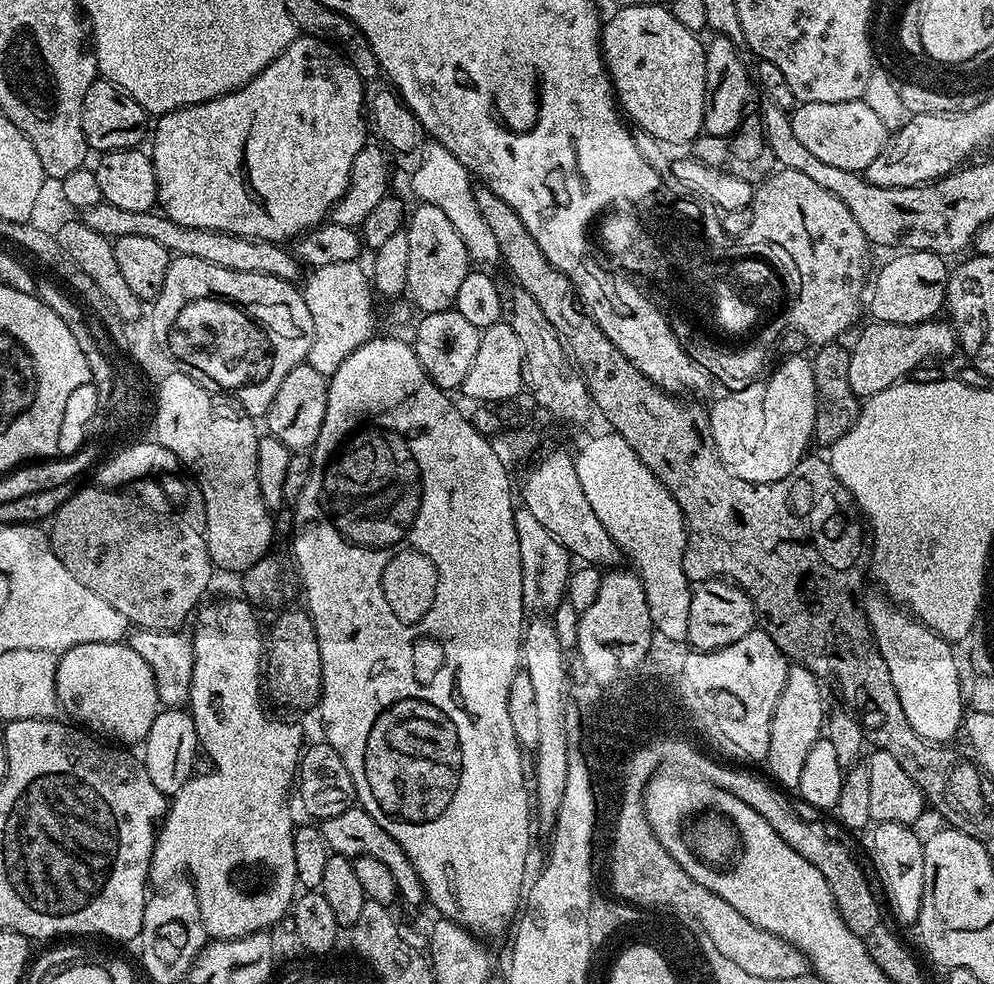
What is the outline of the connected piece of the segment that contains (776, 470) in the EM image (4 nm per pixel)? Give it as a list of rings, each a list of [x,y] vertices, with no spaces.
[[[806,355],[792,356],[786,359],[778,368],[778,370],[771,372],[762,379],[743,387],[740,391],[728,392],[724,397],[718,399],[713,405],[709,407],[709,420],[711,422],[711,434],[714,435],[715,445],[718,446],[719,456],[722,458],[728,469],[743,481],[748,481],[751,484],[773,484],[780,481],[793,472],[793,467],[797,462],[805,457],[805,452],[808,444],[811,445],[815,435],[816,429],[816,408],[817,408],[817,387],[814,386],[814,372],[811,359]]]

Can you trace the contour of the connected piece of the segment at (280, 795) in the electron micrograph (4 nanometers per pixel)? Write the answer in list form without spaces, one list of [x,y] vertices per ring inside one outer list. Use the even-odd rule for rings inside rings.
[[[243,598],[237,600],[216,600],[213,604],[205,603],[203,607],[195,613],[194,621],[196,625],[190,631],[192,641],[192,650],[194,652],[194,668],[190,678],[190,694],[188,695],[187,707],[194,718],[194,730],[199,747],[208,755],[208,760],[212,763],[212,769],[209,772],[193,775],[192,779],[187,780],[178,790],[175,796],[171,797],[168,805],[168,811],[164,813],[164,819],[159,825],[156,834],[155,855],[169,856],[172,860],[181,860],[188,867],[187,875],[190,877],[190,883],[196,888],[196,897],[198,906],[202,914],[204,931],[212,940],[233,940],[249,936],[255,932],[272,930],[272,927],[280,919],[289,915],[290,909],[294,903],[294,897],[298,892],[296,883],[296,867],[294,866],[294,823],[292,824],[292,812],[288,809],[288,791],[293,791],[294,777],[298,772],[300,754],[305,747],[304,732],[296,724],[291,724],[288,720],[279,720],[276,716],[271,716],[266,709],[260,705],[260,692],[262,696],[262,661],[266,656],[266,636],[260,632],[260,620],[257,609],[249,604]]]

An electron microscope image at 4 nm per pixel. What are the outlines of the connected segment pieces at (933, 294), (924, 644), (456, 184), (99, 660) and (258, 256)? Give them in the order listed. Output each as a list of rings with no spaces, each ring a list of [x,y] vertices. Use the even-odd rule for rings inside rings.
[[[904,250],[893,256],[896,257],[886,261],[877,276],[875,273],[870,288],[871,319],[882,323],[918,324],[939,317],[946,304],[944,289],[950,275],[949,261],[933,252]]]
[[[877,594],[869,600],[865,599],[863,605],[864,613],[868,616],[868,625],[872,628],[872,637],[876,639],[882,658],[886,658],[886,666],[890,666],[890,678],[894,682],[894,690],[898,690],[902,710],[906,710],[906,722],[914,726],[914,730],[923,740],[931,740],[937,746],[951,741],[948,739],[956,731],[961,731],[966,715],[966,709],[959,698],[962,672],[956,665],[955,654],[952,653],[953,645],[883,595]]]
[[[435,142],[423,145],[418,163],[420,165],[412,172],[412,192],[417,196],[415,199],[425,204],[438,206],[438,210],[445,212],[446,218],[450,218],[454,230],[458,230],[462,242],[466,242],[469,261],[476,263],[477,260],[480,263],[477,265],[480,266],[488,266],[484,264],[499,261],[501,257],[498,238],[494,238],[493,231],[486,224],[486,218],[482,216],[482,210],[478,210],[476,188],[470,179],[468,168],[462,166],[462,162],[458,162],[458,158],[454,158],[454,154],[450,154],[450,150],[446,150],[446,146]]]
[[[90,642],[59,653],[56,662],[56,702],[65,712],[63,715],[73,716],[68,718],[77,725],[91,730],[97,737],[124,746],[143,742],[162,707],[150,666],[146,666],[146,661],[139,654],[134,654],[127,642]]]
[[[101,202],[85,209],[82,214],[84,224],[92,230],[97,230],[109,239],[126,237],[127,235],[141,235],[153,238],[169,251],[179,256],[202,258],[214,265],[226,269],[238,270],[242,273],[266,273],[272,277],[282,278],[284,281],[295,283],[298,280],[302,266],[295,256],[285,247],[275,244],[271,240],[256,240],[252,237],[236,236],[229,232],[216,232],[178,226],[167,216],[155,211],[128,211]]]

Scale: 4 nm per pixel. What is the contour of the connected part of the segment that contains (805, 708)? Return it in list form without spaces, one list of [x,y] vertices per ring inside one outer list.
[[[793,663],[788,670],[786,686],[782,686],[782,694],[778,704],[774,706],[774,718],[770,722],[770,750],[766,767],[767,775],[781,789],[799,789],[802,776],[802,765],[806,762],[806,754],[810,754],[810,746],[821,739],[826,728],[826,707],[824,708],[824,692],[820,689],[821,681],[804,665]]]

